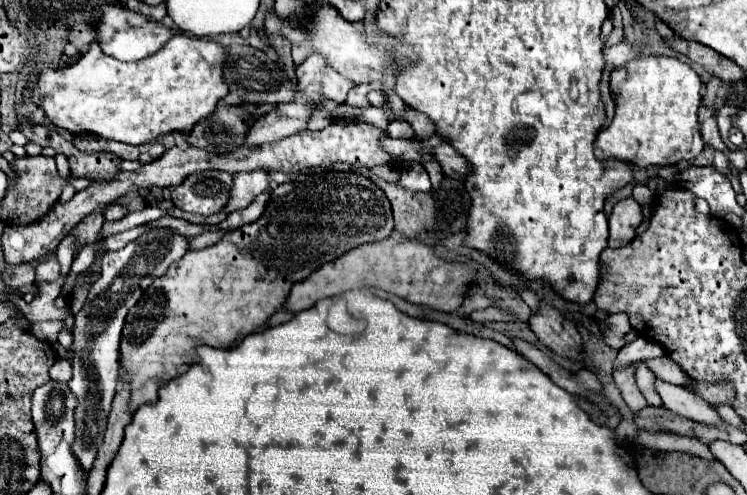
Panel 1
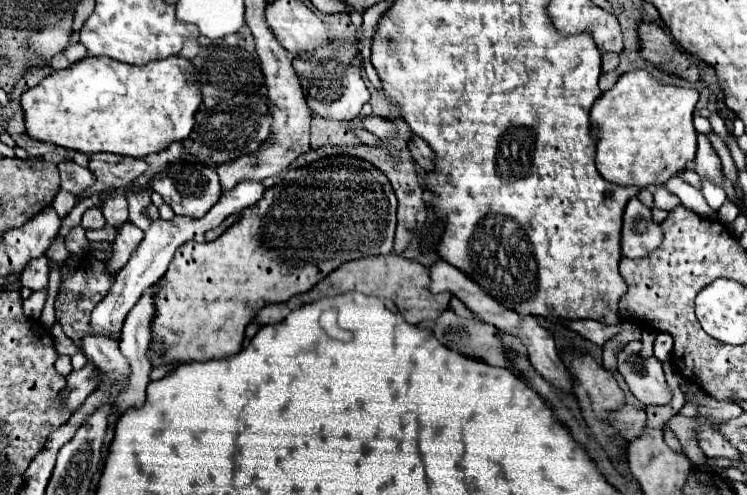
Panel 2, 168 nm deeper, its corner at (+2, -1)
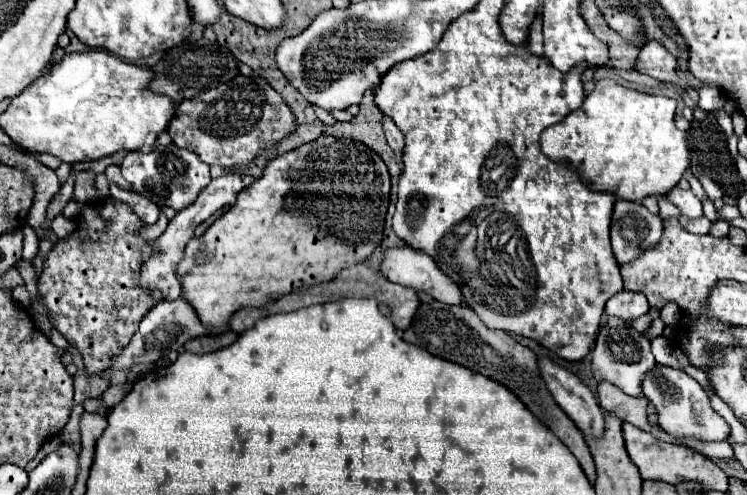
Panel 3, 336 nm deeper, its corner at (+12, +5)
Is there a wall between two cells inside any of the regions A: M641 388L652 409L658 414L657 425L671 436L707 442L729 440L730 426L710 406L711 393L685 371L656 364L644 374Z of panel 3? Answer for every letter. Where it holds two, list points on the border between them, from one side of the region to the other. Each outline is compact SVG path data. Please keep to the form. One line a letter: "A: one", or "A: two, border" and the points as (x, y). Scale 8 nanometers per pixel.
A: one

